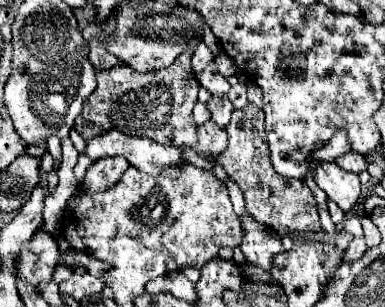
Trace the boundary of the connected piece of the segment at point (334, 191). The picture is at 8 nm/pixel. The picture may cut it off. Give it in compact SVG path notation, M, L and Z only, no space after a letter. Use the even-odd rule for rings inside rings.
M317 162L315 182L343 212L349 212L361 196L359 176L341 170L335 162Z

